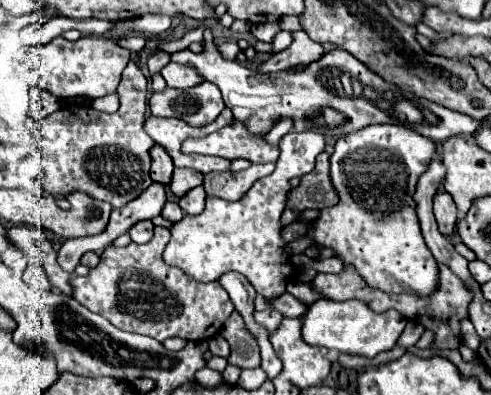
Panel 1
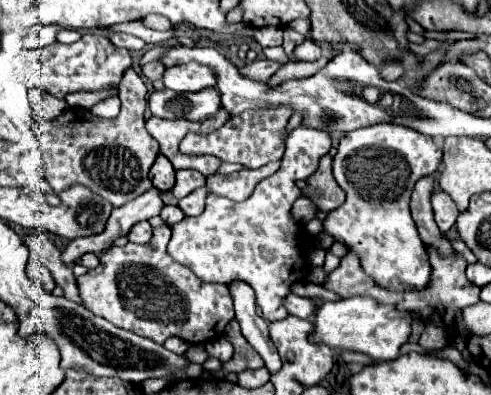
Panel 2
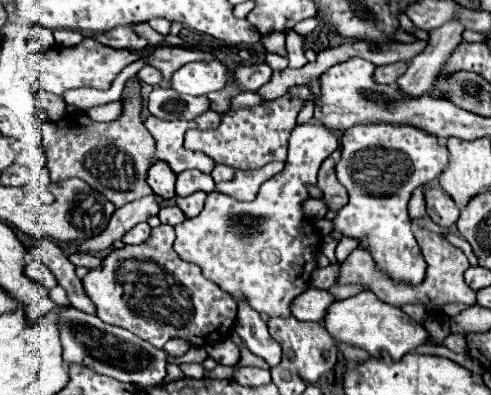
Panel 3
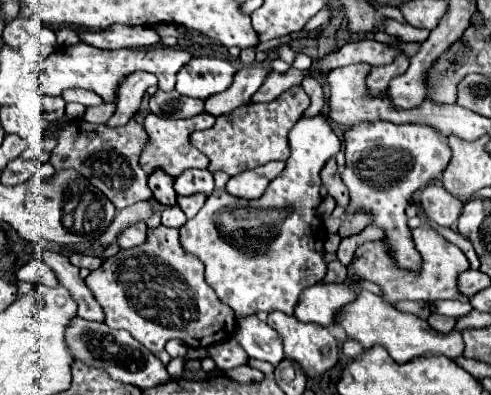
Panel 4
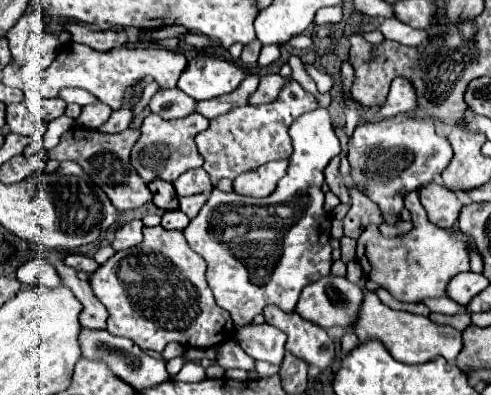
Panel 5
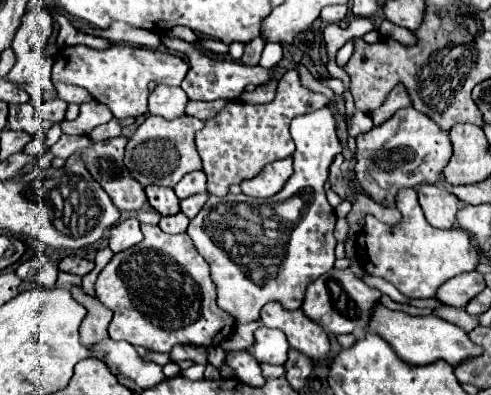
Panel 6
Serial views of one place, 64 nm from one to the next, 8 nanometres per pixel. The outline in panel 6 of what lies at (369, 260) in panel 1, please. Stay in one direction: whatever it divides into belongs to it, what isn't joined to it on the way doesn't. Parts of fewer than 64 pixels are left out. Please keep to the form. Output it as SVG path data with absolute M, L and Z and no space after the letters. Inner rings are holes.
M414 108L398 110L390 120L380 126L374 126L372 132L356 138L358 154L356 154L356 178L366 192L382 202L384 206L392 206L396 192L400 188L418 186L418 184L434 184L442 174L444 166L452 156L452 142L448 132L440 130L426 114ZM362 146L376 146L372 150L364 150ZM366 154L374 154L368 156Z

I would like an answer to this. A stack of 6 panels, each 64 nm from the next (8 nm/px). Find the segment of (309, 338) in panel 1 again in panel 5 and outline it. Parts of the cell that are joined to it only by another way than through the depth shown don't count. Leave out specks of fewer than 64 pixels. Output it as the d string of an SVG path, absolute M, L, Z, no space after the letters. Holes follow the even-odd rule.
M357 260L347 263L347 278L351 282L358 284L364 290L364 304L362 304L362 312L360 318L356 322L356 326L352 328L358 338L364 342L368 338L378 338L384 342L384 346L388 348L388 352L404 364L424 364L430 362L438 356L444 356L446 360L456 360L456 356L460 354L460 350L464 348L462 342L462 332L452 328L452 326L442 326L432 322L426 316L416 316L410 312L402 312L402 310L392 310L388 306L384 306L380 302L380 298L370 292L365 286L367 277L363 273Z

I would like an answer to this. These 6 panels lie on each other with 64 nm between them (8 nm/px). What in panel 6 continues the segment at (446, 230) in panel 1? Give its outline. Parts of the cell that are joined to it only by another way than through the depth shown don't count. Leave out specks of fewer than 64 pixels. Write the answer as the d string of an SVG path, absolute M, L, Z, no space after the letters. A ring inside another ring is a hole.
M422 184L416 190L418 202L422 206L422 212L430 226L448 230L456 222L456 212L460 208L460 202L450 192L444 192L444 188L438 188L438 184Z

